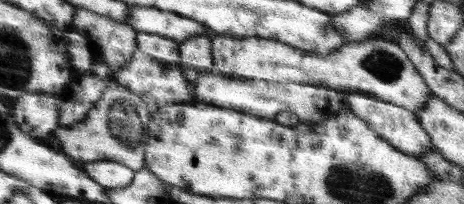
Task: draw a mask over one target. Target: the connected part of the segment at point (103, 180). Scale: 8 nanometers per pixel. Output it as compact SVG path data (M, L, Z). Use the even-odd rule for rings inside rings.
M115 161L87 162L85 171L105 188L126 187L134 177L135 171Z

